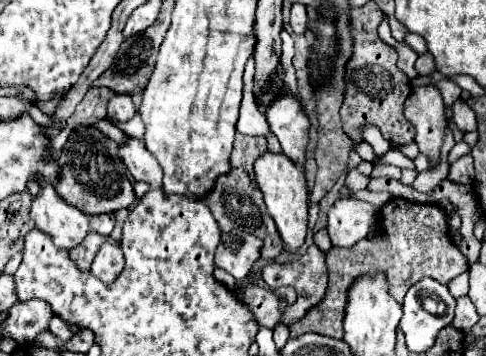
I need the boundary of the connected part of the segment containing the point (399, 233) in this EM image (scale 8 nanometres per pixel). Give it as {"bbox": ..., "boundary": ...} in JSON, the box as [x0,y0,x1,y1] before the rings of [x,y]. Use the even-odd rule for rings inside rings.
{"bbox":[290,197,468,339],"boundary":[[[396,197],[388,205],[384,205],[378,213],[380,227],[386,233],[386,241],[380,239],[362,239],[354,247],[342,249],[332,247],[328,251],[328,269],[330,269],[330,281],[324,299],[312,307],[310,313],[306,313],[302,319],[294,321],[290,325],[290,335],[298,337],[304,333],[320,333],[334,339],[342,339],[342,317],[344,317],[344,305],[346,305],[346,291],[350,283],[364,273],[376,273],[384,271],[390,279],[390,295],[398,301],[404,299],[406,291],[418,283],[424,277],[436,279],[440,283],[448,283],[460,273],[468,269],[466,257],[454,247],[450,227],[446,221],[446,213],[440,205],[424,205],[406,201],[402,197]]]}

